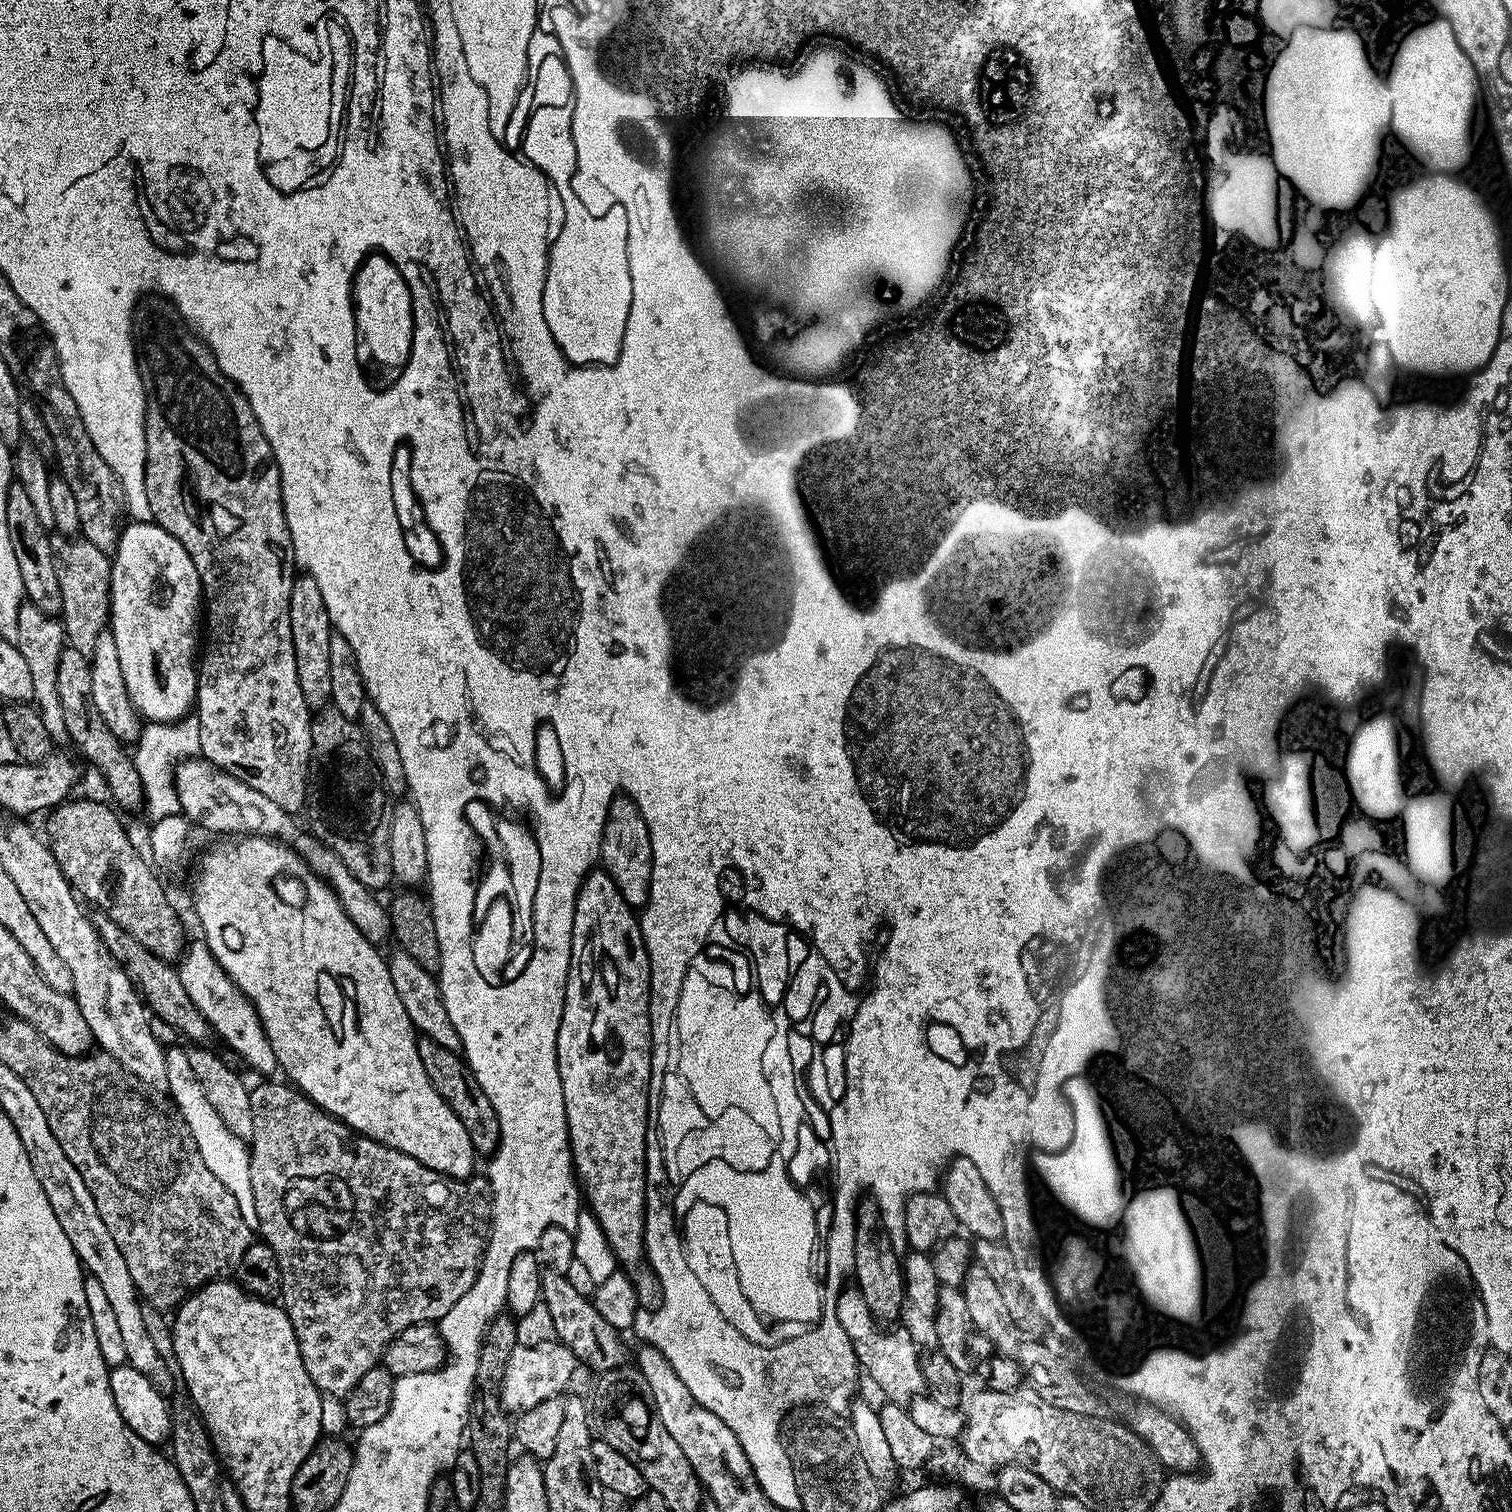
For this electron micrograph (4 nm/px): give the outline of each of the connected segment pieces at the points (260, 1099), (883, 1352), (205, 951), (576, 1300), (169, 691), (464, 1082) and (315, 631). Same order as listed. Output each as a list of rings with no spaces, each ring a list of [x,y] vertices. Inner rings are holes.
[[[291,1083],[284,1084],[260,1084],[250,1091],[250,1110],[254,1113],[254,1134],[250,1141],[250,1187],[254,1189],[254,1210],[258,1210],[258,1232],[262,1235],[263,1243],[268,1244],[274,1250],[278,1258],[278,1266],[282,1270],[282,1290],[280,1300],[284,1312],[290,1318],[294,1326],[294,1334],[298,1338],[298,1350],[302,1354],[302,1366],[306,1366],[306,1374],[314,1382],[314,1386],[320,1393],[336,1394],[345,1397],[358,1387],[358,1378],[366,1374],[366,1370],[377,1367],[381,1363],[384,1351],[388,1344],[406,1330],[407,1325],[431,1324],[439,1322],[474,1286],[480,1279],[480,1263],[484,1257],[484,1251],[488,1245],[488,1233],[492,1230],[492,1185],[483,1175],[473,1174],[467,1180],[453,1180],[444,1176],[441,1172],[430,1170],[430,1166],[422,1166],[410,1154],[402,1154],[385,1144],[379,1144],[369,1136],[361,1136],[352,1131],[347,1124],[335,1116],[323,1112],[319,1106],[308,1099],[303,1092],[297,1090]],[[300,1182],[336,1182],[342,1188],[346,1188],[350,1198],[348,1218],[342,1228],[334,1228],[334,1224],[328,1224],[328,1228],[316,1228],[316,1230],[336,1230],[332,1234],[316,1234],[304,1228],[290,1228],[296,1226],[292,1212],[288,1208],[288,1194],[296,1184]]]
[[[856,1286],[845,1287],[836,1300],[836,1313],[838,1322],[843,1330],[849,1335],[850,1342],[853,1343],[857,1354],[859,1367],[884,1391],[883,1399],[894,1404],[903,1404],[908,1406],[916,1396],[925,1395],[925,1386],[923,1372],[920,1369],[921,1353],[916,1353],[916,1344],[912,1341],[912,1336],[904,1328],[893,1327],[893,1332],[879,1332],[879,1327],[874,1326],[874,1319],[870,1310],[866,1306],[866,1301]]]
[[[202,938],[187,945],[186,951],[179,961],[178,971],[182,986],[186,986],[186,994],[190,994],[190,1002],[198,1009],[212,1027],[217,1037],[221,1036],[242,1059],[262,1072],[276,1072],[278,1065],[274,1058],[274,1050],[268,1041],[264,1024],[256,1012],[252,1001],[245,998],[242,990],[222,970],[219,962],[212,957],[208,944]]]
[[[551,1270],[545,1271],[540,1278],[540,1295],[546,1310],[550,1310],[550,1322],[554,1322],[556,1340],[567,1346],[575,1354],[579,1363],[587,1364],[597,1373],[609,1372],[611,1368],[621,1367],[625,1363],[624,1344],[620,1341],[621,1333],[614,1326],[610,1326],[610,1322],[606,1322],[606,1318],[602,1318],[602,1314],[598,1314],[591,1299],[587,1295],[583,1296],[568,1279],[569,1277],[565,1273]]]
[[[132,522],[121,531],[120,541],[116,543],[116,550],[111,557],[112,562],[112,585],[108,595],[110,605],[110,634],[118,646],[118,660],[122,666],[124,681],[130,694],[130,702],[136,707],[137,712],[145,721],[153,724],[171,724],[175,721],[184,719],[193,711],[196,702],[196,674],[198,671],[198,640],[196,644],[196,623],[202,620],[202,593],[200,590],[200,579],[198,570],[194,562],[190,562],[190,554],[166,530],[162,530],[160,525],[155,522]]]
[[[420,1036],[416,1041],[418,1058],[422,1058],[422,1066],[426,1070],[426,1078],[438,1090],[441,1098],[454,1110],[458,1122],[466,1126],[466,1134],[470,1134],[472,1149],[481,1157],[488,1158],[500,1147],[500,1127],[498,1114],[494,1114],[494,1106],[490,1106],[490,1098],[486,1098],[486,1090],[478,1086],[474,1074],[468,1068],[468,1062],[459,1051],[440,1046],[429,1036]]]
[[[307,574],[297,575],[292,581],[290,590],[290,638],[294,638],[294,658],[298,666],[298,686],[302,686],[302,698],[306,698],[309,709],[323,710],[329,707],[330,694],[330,638],[334,634],[332,619],[326,610],[326,602],[322,598],[322,590],[318,590],[318,582]]]

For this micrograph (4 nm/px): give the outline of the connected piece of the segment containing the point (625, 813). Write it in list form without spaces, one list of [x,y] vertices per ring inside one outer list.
[[[618,795],[612,797],[608,807],[608,817],[604,820],[600,842],[600,860],[603,871],[614,878],[618,890],[622,890],[622,898],[634,910],[643,909],[650,894],[650,874],[654,859],[654,846],[650,842],[648,820],[642,818],[640,805],[632,801],[631,796]]]

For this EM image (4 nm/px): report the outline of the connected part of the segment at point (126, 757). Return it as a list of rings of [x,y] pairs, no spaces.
[[[70,646],[65,647],[58,662],[58,702],[62,702],[62,718],[66,718],[68,740],[76,743],[76,748],[100,771],[102,779],[108,783],[115,803],[121,809],[136,808],[145,803],[144,784],[136,769],[136,761],[122,741],[102,722],[98,710],[92,706],[92,666],[89,657]]]

